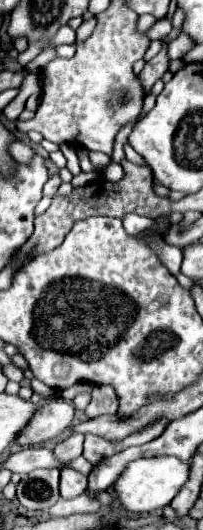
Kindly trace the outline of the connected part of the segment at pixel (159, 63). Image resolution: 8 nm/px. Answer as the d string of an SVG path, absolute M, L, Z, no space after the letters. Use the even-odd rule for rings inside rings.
M162 42L162 50L160 50L150 62L146 62L144 70L138 74L138 78L140 78L142 84L144 84L146 94L150 92L152 84L154 84L158 78L162 78L162 74L168 70L168 64L170 64L170 60L168 60L168 54L166 54L166 42Z

